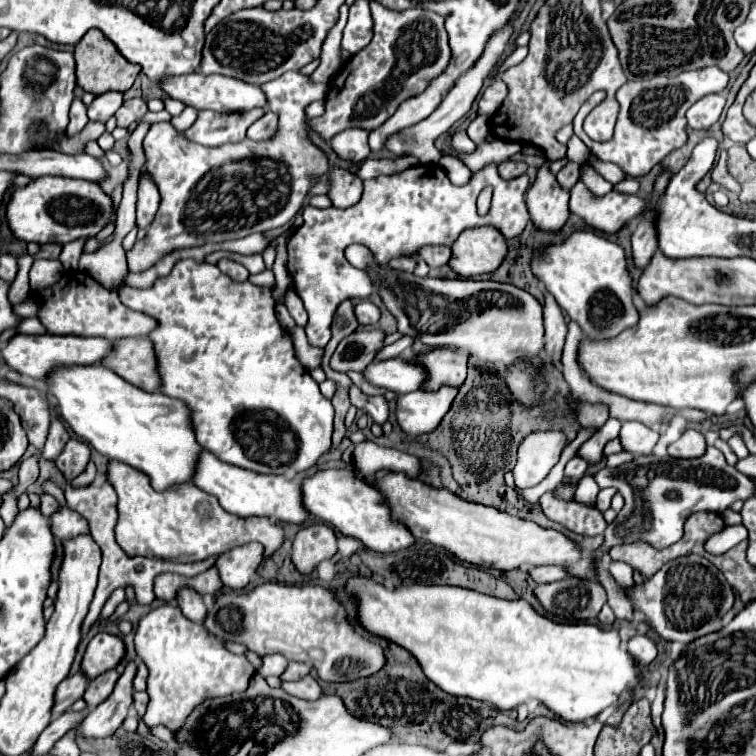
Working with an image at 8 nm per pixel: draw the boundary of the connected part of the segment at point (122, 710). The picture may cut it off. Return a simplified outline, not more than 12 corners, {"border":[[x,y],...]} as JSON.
{"border":[[137,666],[81,722],[87,738],[111,736],[129,714]]}

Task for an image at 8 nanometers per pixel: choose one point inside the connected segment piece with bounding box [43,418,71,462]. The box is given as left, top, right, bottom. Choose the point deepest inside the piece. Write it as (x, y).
(58, 435)

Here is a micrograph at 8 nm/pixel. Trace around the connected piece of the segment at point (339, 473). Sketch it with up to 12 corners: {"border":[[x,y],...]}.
{"border":[[349,468],[301,482],[305,510],[375,552],[415,542]]}

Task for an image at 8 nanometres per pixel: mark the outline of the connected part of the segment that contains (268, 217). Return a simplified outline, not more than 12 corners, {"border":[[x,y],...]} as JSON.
{"border":[[309,76],[261,90],[263,142],[209,148],[171,122],[143,142],[161,204],[127,252],[287,224],[329,170],[307,138]]}

